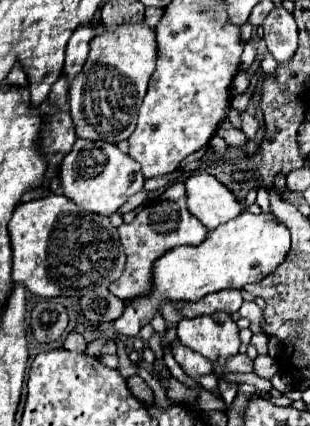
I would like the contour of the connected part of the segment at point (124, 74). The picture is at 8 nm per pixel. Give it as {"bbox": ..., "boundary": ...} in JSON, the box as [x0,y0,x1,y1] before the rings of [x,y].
{"bbox":[70,22,156,142],"boundary":[[[146,22],[138,24],[120,24],[116,30],[106,30],[100,36],[90,40],[90,54],[88,60],[74,80],[74,88],[70,88],[70,114],[76,126],[76,136],[86,140],[106,140],[106,142],[120,142],[126,140],[134,132],[134,124],[138,118],[138,108],[146,94],[148,80],[156,66],[156,36],[154,30]]]}

